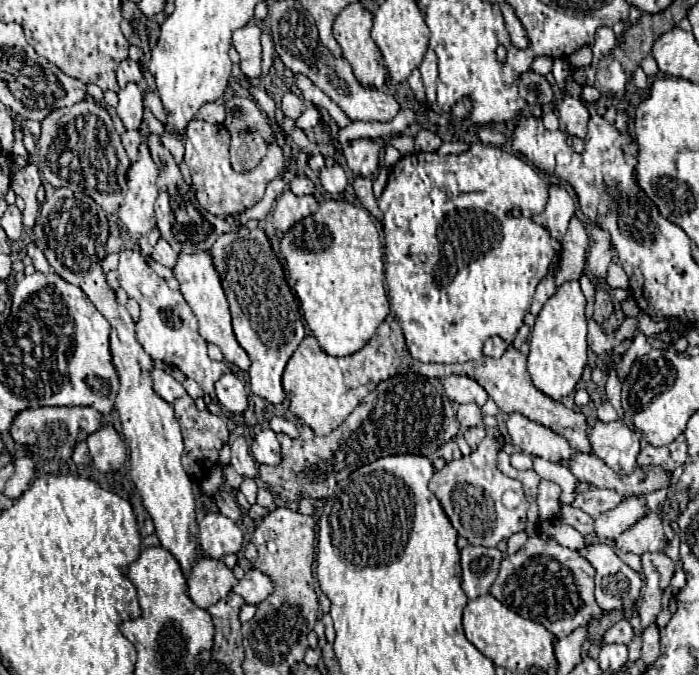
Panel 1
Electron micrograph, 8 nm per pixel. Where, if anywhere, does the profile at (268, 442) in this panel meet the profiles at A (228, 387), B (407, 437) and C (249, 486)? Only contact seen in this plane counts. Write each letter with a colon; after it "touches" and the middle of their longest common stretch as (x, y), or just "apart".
A: apart
B: touches (280, 454)
C: apart

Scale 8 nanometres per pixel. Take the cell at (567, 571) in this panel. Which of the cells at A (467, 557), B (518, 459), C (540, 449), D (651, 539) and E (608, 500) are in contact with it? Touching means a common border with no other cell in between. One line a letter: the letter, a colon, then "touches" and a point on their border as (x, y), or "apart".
A: touches (497, 574)
B: apart
C: apart
D: apart
E: apart

